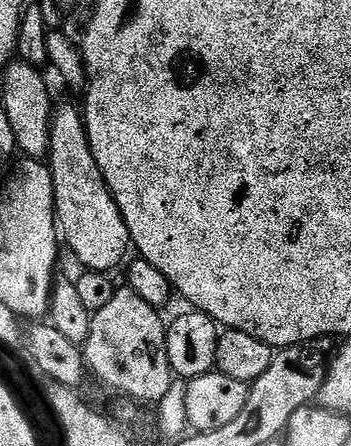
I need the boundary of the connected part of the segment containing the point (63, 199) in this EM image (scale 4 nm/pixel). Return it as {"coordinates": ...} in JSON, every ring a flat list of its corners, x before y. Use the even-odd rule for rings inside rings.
{"coordinates":[[59,103,55,107,50,118,48,167,52,174,54,218,58,221,61,243,70,247,71,254,83,264,83,269,108,273,113,273,114,268,121,269,127,259,126,251,132,248,128,226,120,214,120,206,116,206,106,188,100,166,96,166,88,142,84,112,79,105,77,108,74,104]]}

